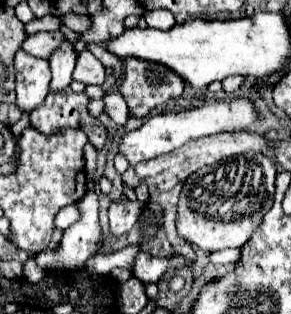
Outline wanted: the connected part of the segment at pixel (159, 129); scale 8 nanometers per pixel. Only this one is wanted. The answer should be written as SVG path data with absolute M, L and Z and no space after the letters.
M210 100L210 104L204 104L200 108L194 108L190 112L178 112L178 114L158 114L146 120L140 128L126 132L120 140L118 152L128 160L130 166L136 166L140 162L148 162L152 158L158 158L166 152L172 152L186 144L188 140L218 134L218 132L240 132L246 130L256 120L256 114L252 110L250 100Z

